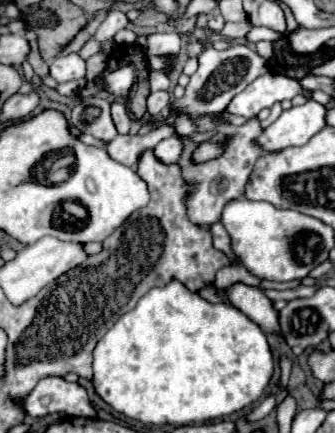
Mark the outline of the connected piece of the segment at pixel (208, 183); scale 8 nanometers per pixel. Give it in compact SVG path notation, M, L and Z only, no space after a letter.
M197 119L199 123L199 129L205 131L205 129L215 129L219 135L215 135L213 139L215 141L225 141L227 135L233 135L231 141L227 141L227 147L225 147L225 153L219 157L219 159L213 159L213 161L207 161L203 165L193 165L191 163L191 151L195 149L195 145L187 139L183 139L185 143L185 151L179 159L179 165L183 167L183 177L191 183L197 183L197 191L187 199L187 215L193 223L197 225L213 225L217 221L221 221L221 213L223 213L223 207L233 201L233 199L239 199L243 197L245 193L245 185L249 181L249 175L251 175L251 169L257 161L257 157L261 155L261 151L253 145L255 137L263 131L261 125L259 125L259 119L249 119L243 127L235 127L235 125L219 125L211 119Z

